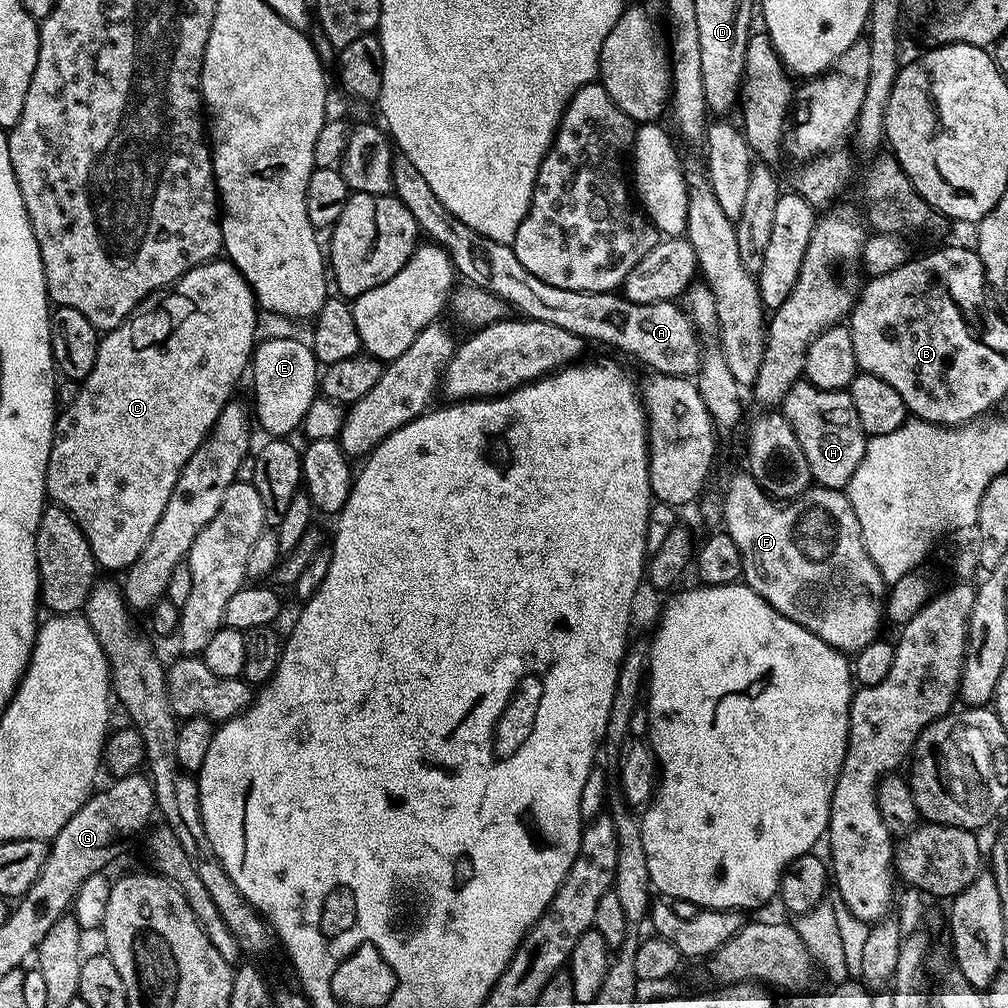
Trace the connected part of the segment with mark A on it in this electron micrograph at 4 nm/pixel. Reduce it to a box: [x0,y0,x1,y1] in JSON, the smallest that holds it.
[392,154,702,377]

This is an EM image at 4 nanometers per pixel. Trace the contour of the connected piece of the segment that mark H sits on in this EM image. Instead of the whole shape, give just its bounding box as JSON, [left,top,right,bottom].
[782,382,866,489]

